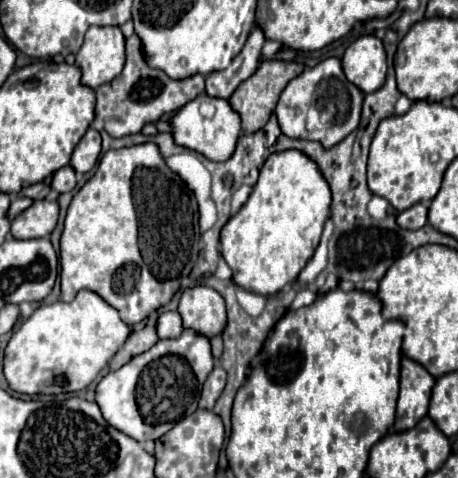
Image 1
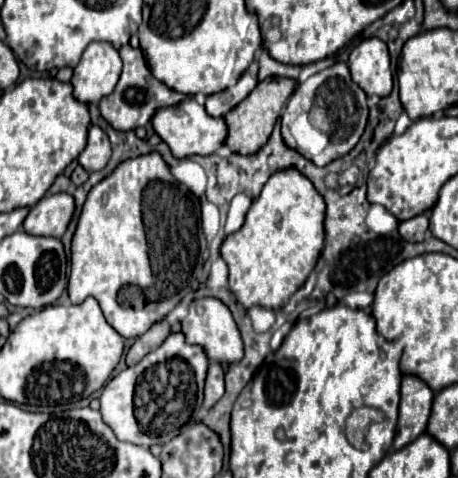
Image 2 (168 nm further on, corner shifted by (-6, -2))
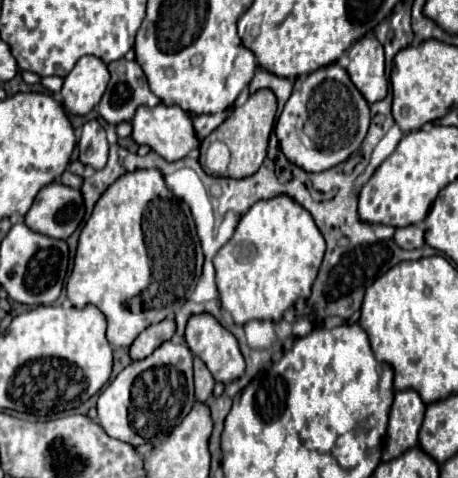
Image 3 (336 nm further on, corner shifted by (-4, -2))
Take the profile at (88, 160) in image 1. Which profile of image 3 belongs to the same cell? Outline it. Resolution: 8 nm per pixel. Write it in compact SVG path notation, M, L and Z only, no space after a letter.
M90 120L82 128L82 138L78 142L80 148L80 162L100 170L106 166L108 160L108 140L106 130L98 124L98 120Z

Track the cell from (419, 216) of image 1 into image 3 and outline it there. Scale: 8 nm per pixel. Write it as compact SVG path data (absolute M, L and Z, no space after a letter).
M406 226L406 228L396 228L394 242L404 248L404 250L414 250L424 246L424 230L420 226Z

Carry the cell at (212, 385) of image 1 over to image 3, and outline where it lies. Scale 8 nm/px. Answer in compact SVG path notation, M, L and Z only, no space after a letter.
M196 356L194 358L194 386L196 386L196 398L206 402L212 396L212 388L214 388L214 378L210 374L210 370L206 368L206 364Z

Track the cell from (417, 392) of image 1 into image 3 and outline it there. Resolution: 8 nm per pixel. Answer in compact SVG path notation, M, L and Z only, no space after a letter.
M414 390L394 394L394 404L388 418L388 432L382 450L382 462L398 458L404 450L418 444L418 430L424 420L426 406Z

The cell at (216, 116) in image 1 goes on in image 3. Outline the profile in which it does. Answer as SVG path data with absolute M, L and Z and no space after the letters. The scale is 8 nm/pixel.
M164 104L154 106L154 108L138 106L130 124L132 124L132 140L140 146L142 144L150 146L152 152L160 154L168 162L176 162L176 160L184 158L190 150L200 146L196 132L192 128L192 116L178 106L164 106Z

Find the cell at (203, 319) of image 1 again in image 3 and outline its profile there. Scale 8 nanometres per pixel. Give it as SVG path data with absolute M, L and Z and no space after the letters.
M194 314L188 320L186 342L192 354L204 360L216 382L228 384L244 374L244 358L236 338L210 314Z

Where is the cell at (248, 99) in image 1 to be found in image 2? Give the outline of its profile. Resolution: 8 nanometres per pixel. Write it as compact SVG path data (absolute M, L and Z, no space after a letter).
M272 76L272 78L266 78L266 80L258 82L258 86L238 106L234 106L234 110L230 110L224 116L226 122L228 122L228 140L226 140L226 144L232 150L240 152L240 154L252 154L260 146L264 146L268 136L272 134L272 128L274 128L286 100L294 92L296 84L298 82L294 78L280 78L280 76Z

